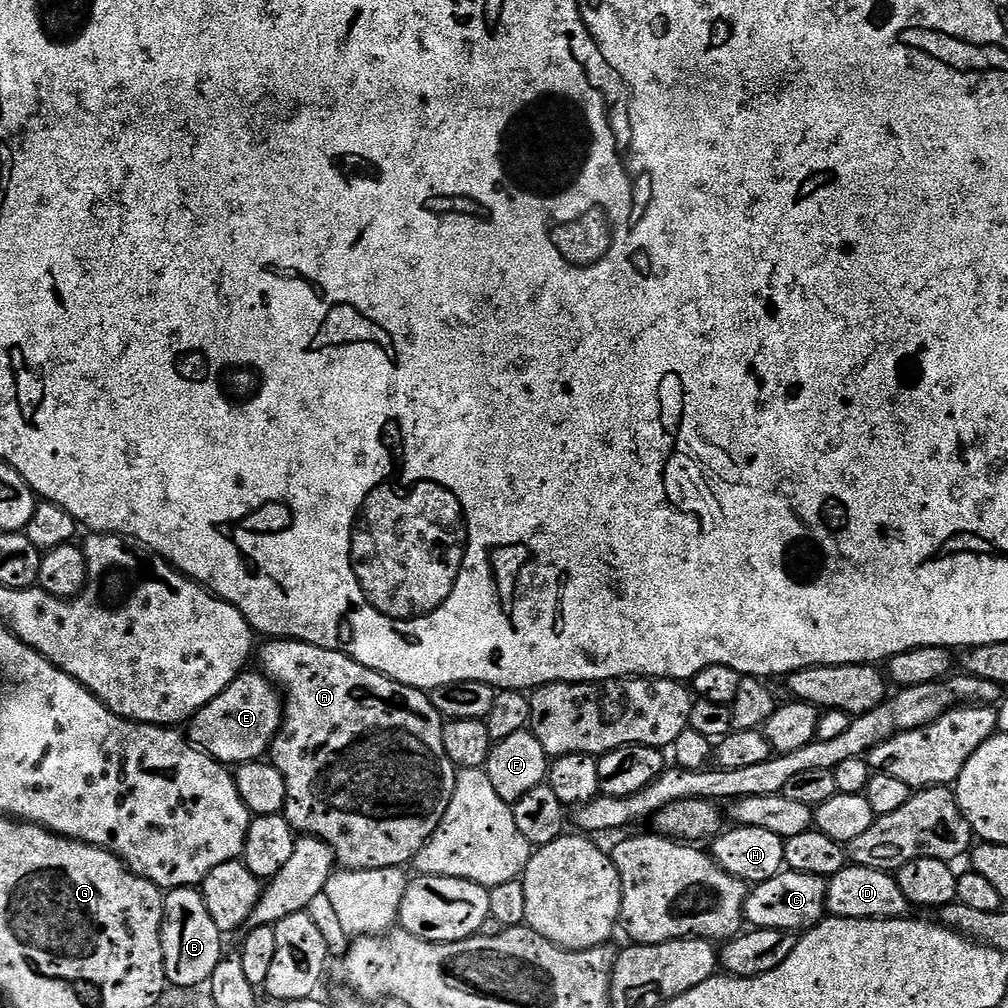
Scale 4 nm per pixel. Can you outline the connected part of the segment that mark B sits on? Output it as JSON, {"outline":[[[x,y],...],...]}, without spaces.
{"outline":[[[199,887],[173,888],[164,897],[164,921],[162,922],[162,958],[168,984],[172,988],[183,988],[185,990],[199,989],[199,984],[207,985],[214,968],[218,966],[221,957],[225,955],[225,937],[218,930],[214,918],[210,918],[210,910],[204,901],[204,893]]]}

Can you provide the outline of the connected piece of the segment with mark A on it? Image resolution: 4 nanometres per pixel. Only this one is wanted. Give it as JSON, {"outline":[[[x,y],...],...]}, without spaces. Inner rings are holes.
{"outline":[[[272,638],[265,644],[268,645],[260,652],[259,667],[273,684],[282,688],[284,684],[286,693],[284,723],[270,749],[271,764],[284,775],[286,802],[281,815],[253,819],[246,834],[242,863],[261,881],[271,881],[294,855],[300,833],[318,836],[329,844],[341,869],[362,871],[411,865],[434,830],[438,830],[438,822],[442,822],[442,814],[450,806],[458,771],[446,754],[446,746],[442,746],[446,721],[433,706],[431,695],[362,666],[345,652],[287,638]],[[292,828],[297,828],[297,833],[292,833]]]}

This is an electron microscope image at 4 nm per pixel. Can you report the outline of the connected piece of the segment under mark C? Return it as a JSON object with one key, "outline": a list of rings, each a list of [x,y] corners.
{"outline":[[[785,870],[774,878],[755,885],[744,904],[745,921],[752,928],[769,928],[803,933],[825,919],[828,912],[828,880],[814,874]]]}

